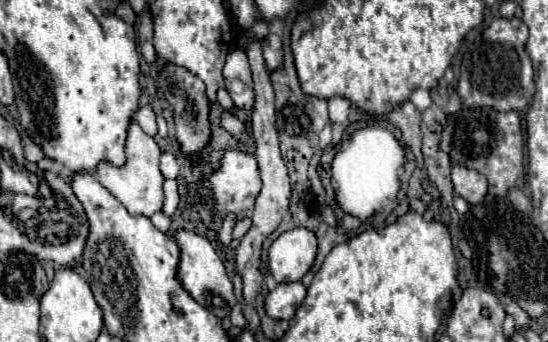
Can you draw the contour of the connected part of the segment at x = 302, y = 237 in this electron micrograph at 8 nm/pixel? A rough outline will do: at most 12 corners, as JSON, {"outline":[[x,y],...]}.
{"outline":[[299,227],[277,237],[269,269],[277,283],[301,281],[317,237]]}

